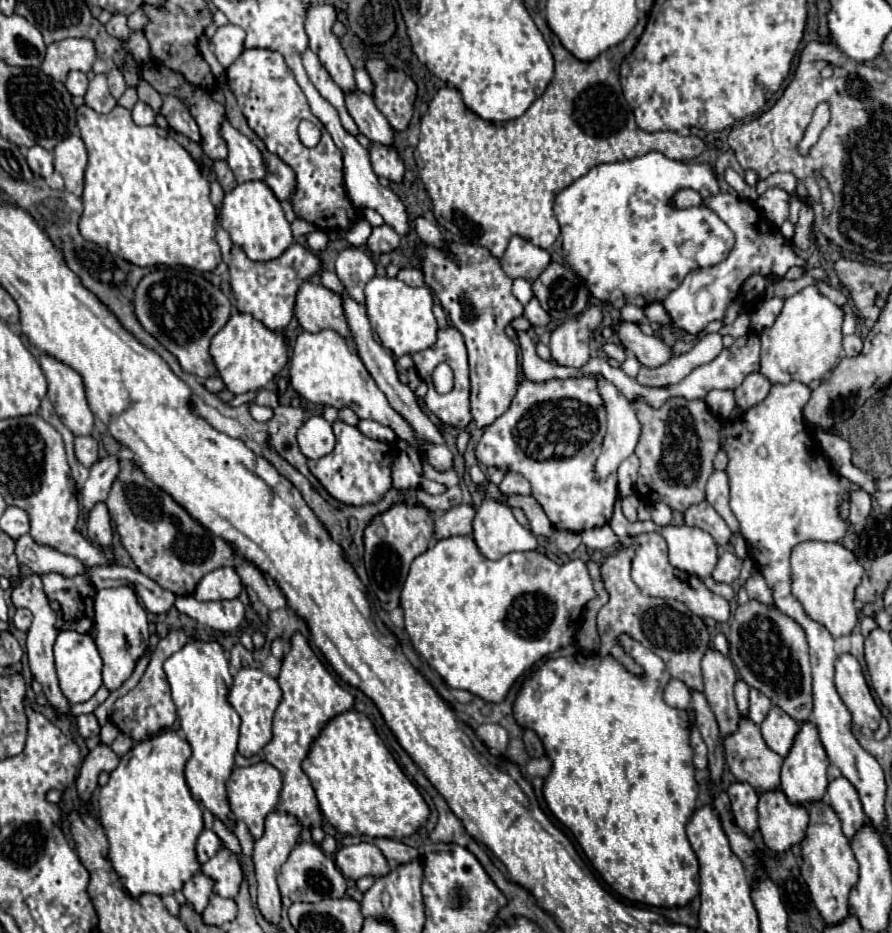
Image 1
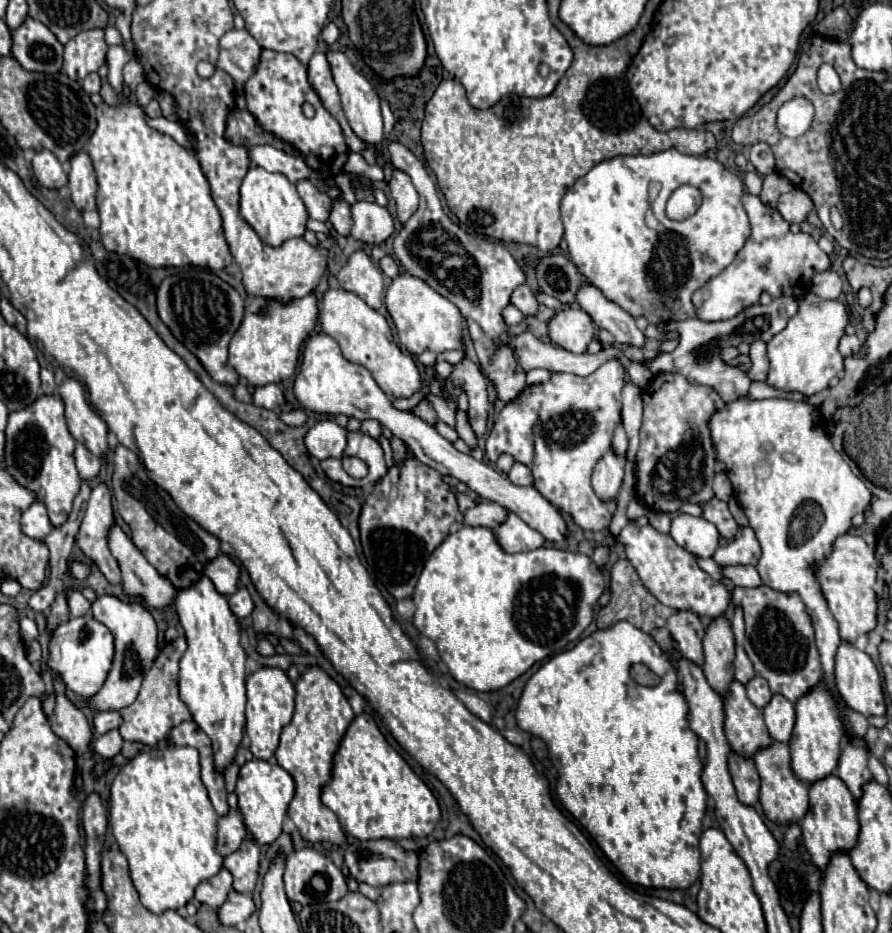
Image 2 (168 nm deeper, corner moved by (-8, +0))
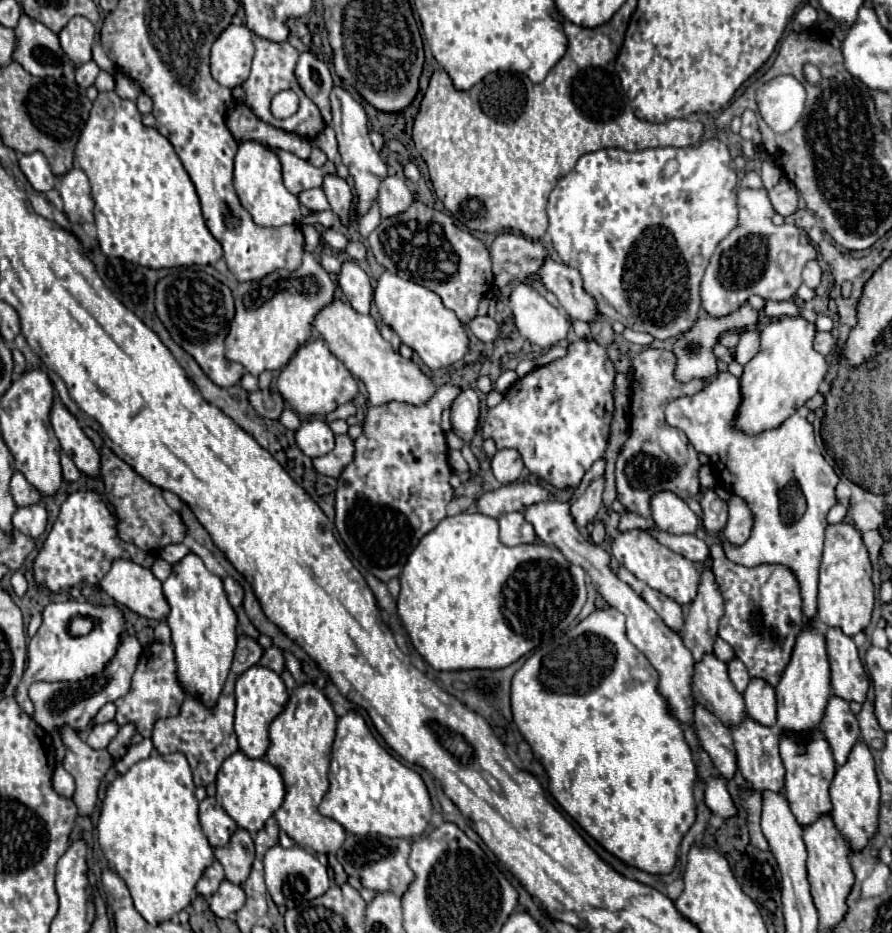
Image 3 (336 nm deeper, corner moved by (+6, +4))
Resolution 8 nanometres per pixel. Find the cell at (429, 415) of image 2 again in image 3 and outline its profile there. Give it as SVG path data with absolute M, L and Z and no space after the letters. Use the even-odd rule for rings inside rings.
M431 398L425 406L393 402L393 406L373 406L367 400L363 434L355 440L355 456L345 466L337 480L335 510L337 530L349 552L383 582L399 576L409 552L417 546L423 534L433 530L445 516L447 504L453 500L449 484L451 466L447 462L445 432L441 430L441 404Z

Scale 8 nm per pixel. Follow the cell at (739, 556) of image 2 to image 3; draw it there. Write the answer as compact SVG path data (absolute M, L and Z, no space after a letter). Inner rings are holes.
M731 494L725 538L731 544L745 544L749 534L751 534L751 528L753 528L753 512L749 510L747 502L741 496Z

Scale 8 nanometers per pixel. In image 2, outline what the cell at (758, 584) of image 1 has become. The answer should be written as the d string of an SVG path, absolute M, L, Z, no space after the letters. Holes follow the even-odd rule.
M733 566L733 568L723 568L725 578L733 580L735 586L741 588L759 588L763 582L755 570L755 566Z

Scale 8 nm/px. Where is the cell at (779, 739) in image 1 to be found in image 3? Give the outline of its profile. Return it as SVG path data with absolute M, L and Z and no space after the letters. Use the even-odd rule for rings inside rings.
M753 678L743 692L747 714L763 724L763 726L773 726L777 722L777 700L775 700L775 688L769 686L761 678Z

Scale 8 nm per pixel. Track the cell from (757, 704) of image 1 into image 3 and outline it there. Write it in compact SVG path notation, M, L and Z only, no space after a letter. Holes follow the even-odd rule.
M733 658L727 666L729 666L729 678L731 678L733 686L737 688L739 694L743 694L745 688L747 688L747 684L749 684L749 680L751 680L745 664L743 664L739 658Z

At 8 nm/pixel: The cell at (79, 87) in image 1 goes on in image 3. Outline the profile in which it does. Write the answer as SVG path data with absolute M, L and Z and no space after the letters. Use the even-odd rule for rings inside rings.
M89 60L89 62L85 62L85 64L77 70L75 80L77 80L77 84L79 84L81 88L89 88L89 86L95 84L97 74L99 74L99 66L97 66L93 60Z

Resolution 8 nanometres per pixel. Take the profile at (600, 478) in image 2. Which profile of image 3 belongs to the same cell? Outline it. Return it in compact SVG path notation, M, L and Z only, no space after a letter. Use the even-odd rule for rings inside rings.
M603 478L591 482L587 486L585 494L571 504L571 516L573 516L573 520L575 520L577 526L587 526L597 516L597 512L601 508L603 486L605 486L605 480Z

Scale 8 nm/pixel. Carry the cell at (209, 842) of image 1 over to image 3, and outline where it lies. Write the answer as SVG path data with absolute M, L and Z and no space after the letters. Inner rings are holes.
M205 798L203 802L199 802L199 820L213 848L225 846L231 834L237 830L237 824L233 822L233 818L217 804L215 798Z

